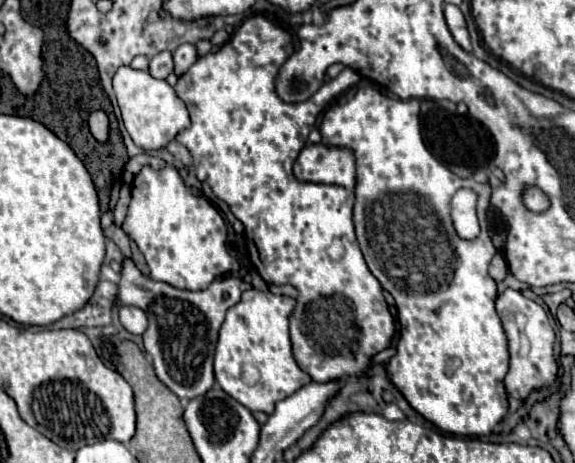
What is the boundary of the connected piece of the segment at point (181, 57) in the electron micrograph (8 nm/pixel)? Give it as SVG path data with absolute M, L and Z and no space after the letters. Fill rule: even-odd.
M181 44L173 52L173 60L175 60L175 74L181 76L197 60L197 48L193 44Z

